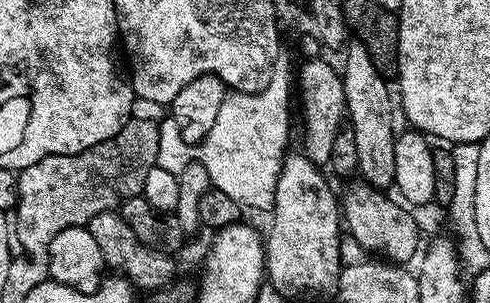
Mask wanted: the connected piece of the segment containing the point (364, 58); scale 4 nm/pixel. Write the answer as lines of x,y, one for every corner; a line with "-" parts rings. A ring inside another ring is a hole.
352,40
343,51
345,59
341,66
346,116
349,128
355,135
355,149
358,152
358,174
377,189
390,188
395,175
396,130
393,129
395,101
389,95
388,80
371,62
367,49
361,41

